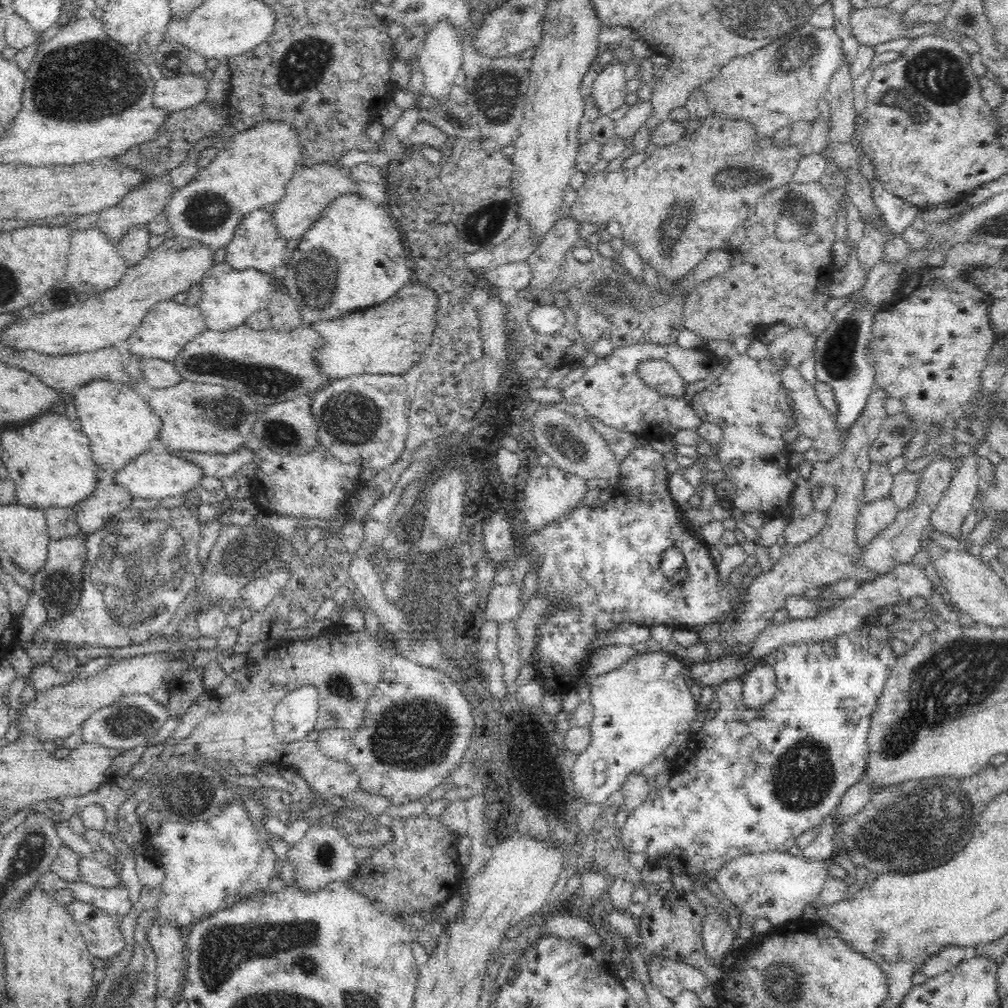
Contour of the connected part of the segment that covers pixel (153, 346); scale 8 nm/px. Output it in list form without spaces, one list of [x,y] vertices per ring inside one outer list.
[[[182,299],[160,300],[144,316],[142,324],[128,338],[128,351],[134,355],[168,362],[176,359],[190,340],[208,330],[198,306],[186,306]]]

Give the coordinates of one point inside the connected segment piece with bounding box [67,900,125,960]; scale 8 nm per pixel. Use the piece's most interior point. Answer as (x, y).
(101, 932)

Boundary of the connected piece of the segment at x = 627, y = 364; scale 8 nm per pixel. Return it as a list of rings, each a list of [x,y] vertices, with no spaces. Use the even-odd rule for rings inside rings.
[[[651,342],[636,343],[618,347],[607,358],[600,358],[595,366],[587,368],[583,376],[563,390],[563,399],[569,404],[583,406],[589,418],[596,417],[604,424],[635,433],[643,440],[652,441],[665,437],[673,437],[678,430],[698,428],[702,419],[696,415],[693,400],[684,396],[670,397],[650,389],[650,385],[640,379],[638,368],[640,363],[660,359],[676,369],[686,386],[696,384],[708,378],[708,352],[698,349],[686,350],[677,343],[656,344]]]

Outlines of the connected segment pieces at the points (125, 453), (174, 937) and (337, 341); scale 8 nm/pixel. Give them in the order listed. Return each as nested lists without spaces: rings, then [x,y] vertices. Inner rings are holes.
[[[96,378],[92,384],[84,384],[84,388],[76,390],[76,408],[80,416],[76,425],[89,438],[94,462],[112,474],[148,451],[152,440],[159,439],[162,419],[150,403],[125,384]]]
[[[162,921],[154,922],[146,929],[146,940],[149,940],[157,958],[155,975],[158,997],[163,1000],[177,999],[186,973],[183,952],[186,946],[179,926]]]
[[[414,282],[402,286],[382,304],[350,312],[338,320],[316,322],[311,327],[324,337],[325,345],[315,355],[318,369],[331,380],[358,374],[407,374],[420,362],[421,353],[430,347],[436,328],[436,312],[436,291]]]

